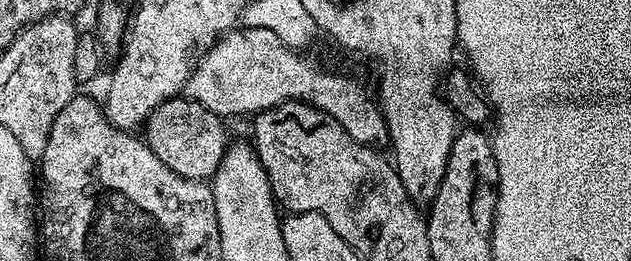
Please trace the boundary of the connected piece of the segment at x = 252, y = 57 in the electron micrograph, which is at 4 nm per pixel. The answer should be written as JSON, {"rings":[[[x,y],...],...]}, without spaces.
{"rings":[[[245,28],[243,31],[229,31],[195,62],[192,76],[188,78],[186,95],[192,101],[202,103],[202,107],[217,113],[221,119],[236,117],[239,113],[255,115],[288,101],[302,101],[305,105],[313,105],[315,109],[321,109],[326,115],[330,115],[330,119],[337,121],[346,135],[350,135],[358,143],[379,146],[379,141],[383,142],[387,138],[388,128],[377,98],[373,94],[371,97],[354,78],[347,77],[344,73],[331,73],[300,56],[302,55],[297,50],[292,49],[271,30]]]}

